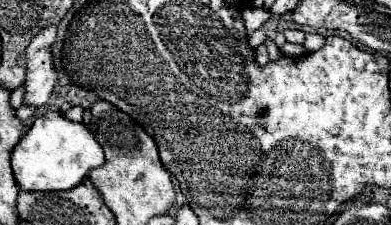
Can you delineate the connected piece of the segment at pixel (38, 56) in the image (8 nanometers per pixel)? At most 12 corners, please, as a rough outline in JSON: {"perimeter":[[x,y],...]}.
{"perimeter":[[55,26],[25,50],[25,106],[41,108],[57,72],[51,58]]}

